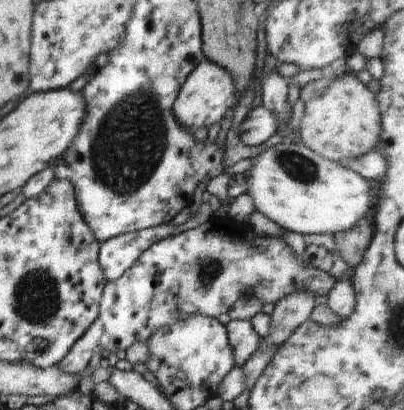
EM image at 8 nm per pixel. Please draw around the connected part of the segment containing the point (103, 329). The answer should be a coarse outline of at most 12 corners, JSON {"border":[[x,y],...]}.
{"border":[[215,214],[105,284],[57,367],[241,296],[326,296],[330,273]]}

